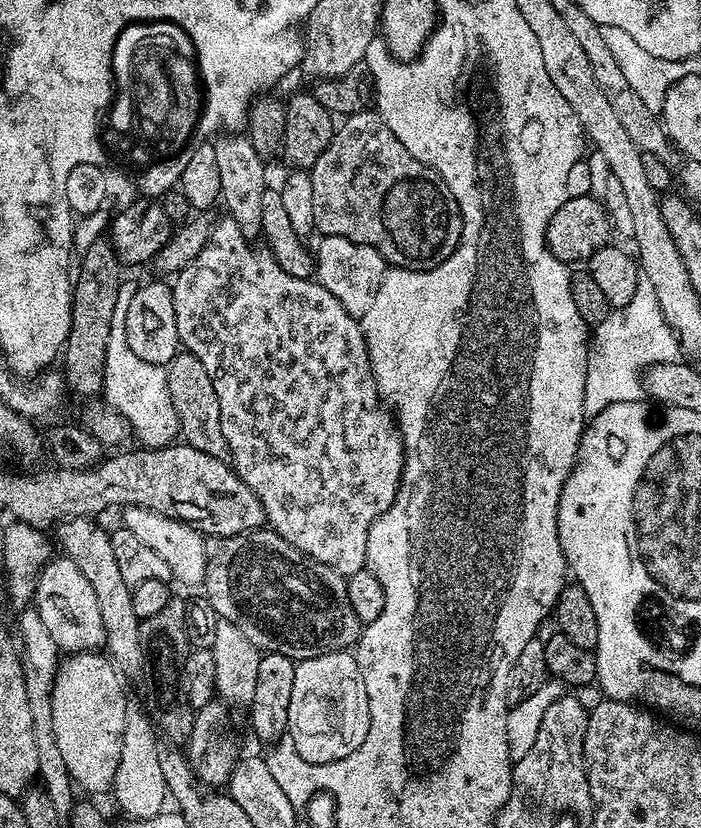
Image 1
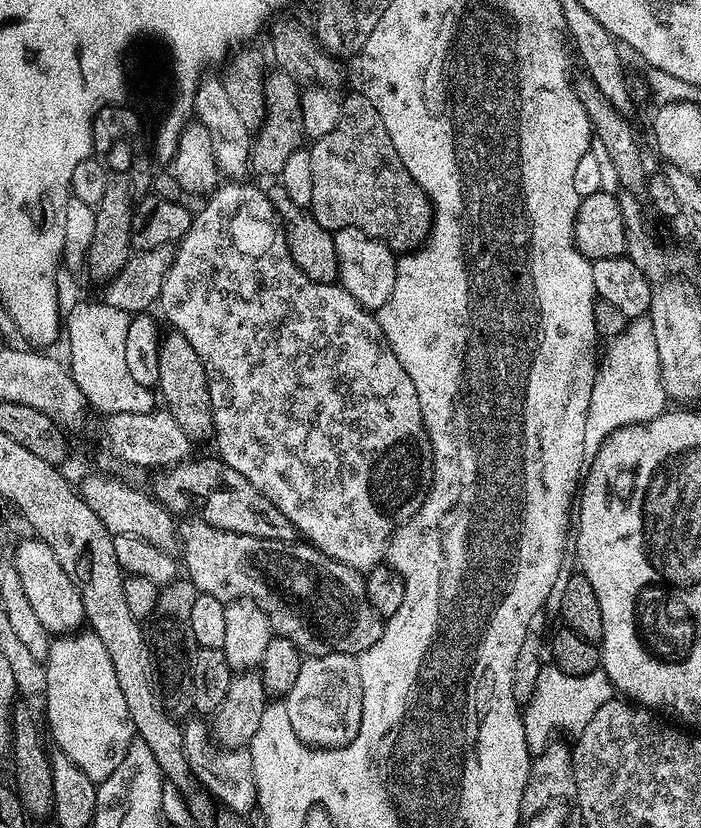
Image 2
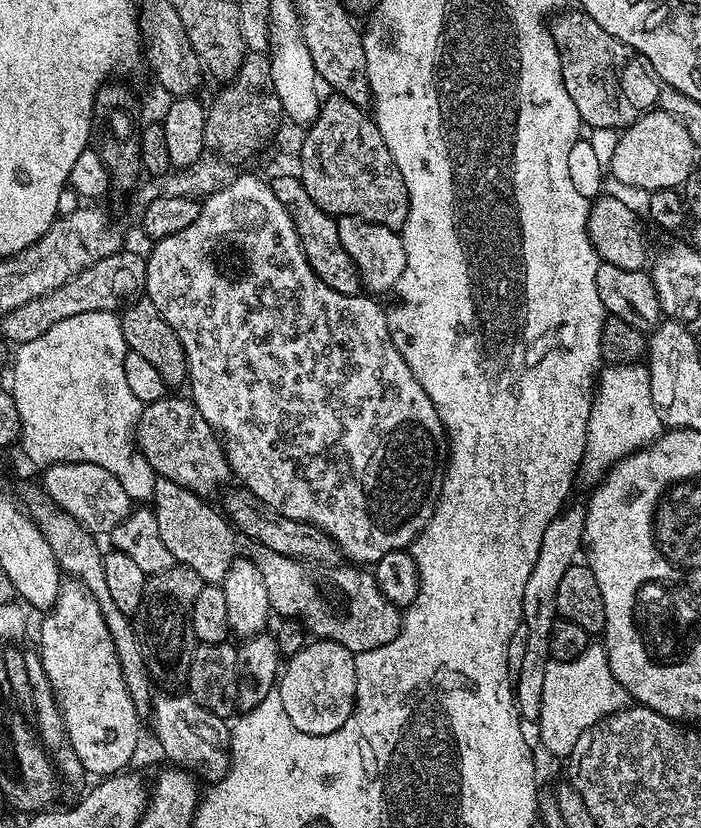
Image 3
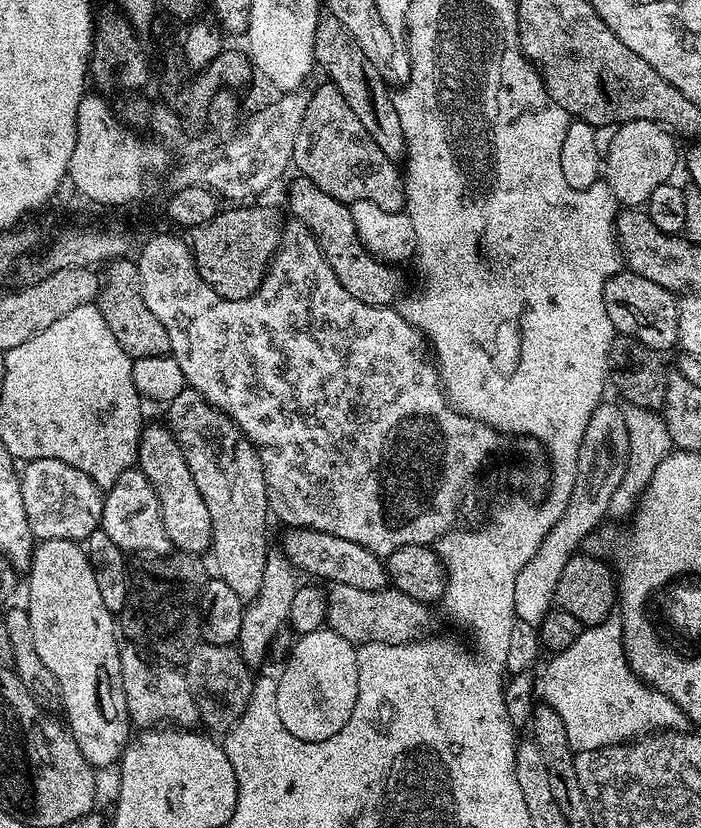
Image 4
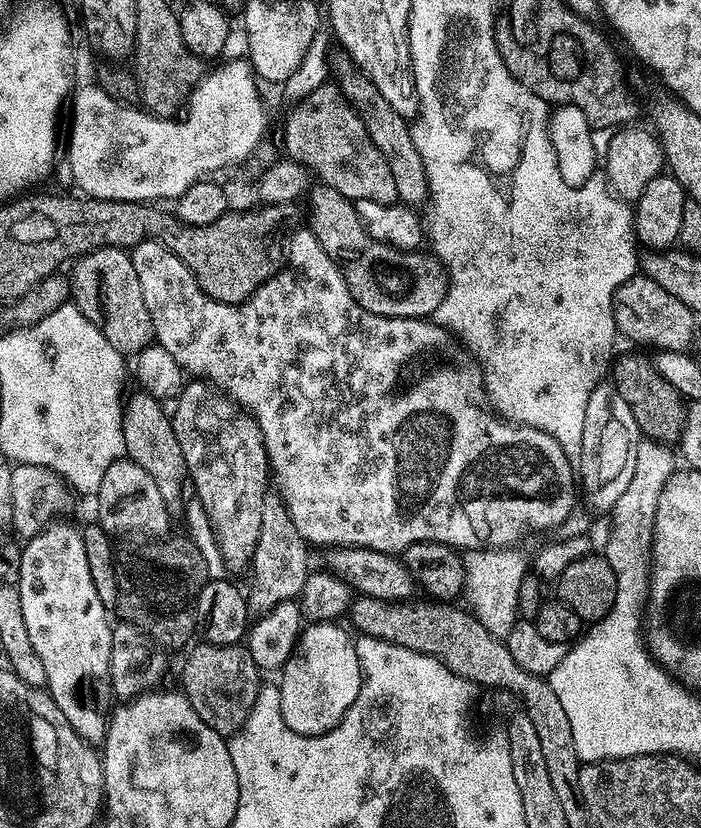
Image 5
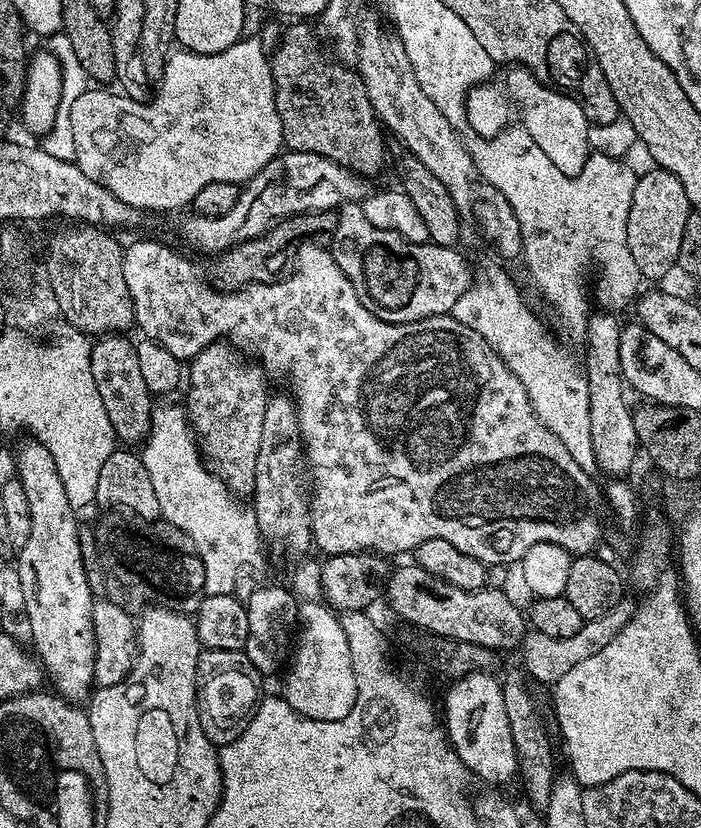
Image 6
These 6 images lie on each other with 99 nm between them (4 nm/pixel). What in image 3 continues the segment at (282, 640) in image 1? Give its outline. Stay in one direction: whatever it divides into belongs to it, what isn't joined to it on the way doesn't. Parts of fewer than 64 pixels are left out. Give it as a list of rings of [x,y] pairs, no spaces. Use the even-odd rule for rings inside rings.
[[[163,478],[157,479],[152,500],[158,522],[158,534],[162,534],[162,542],[166,542],[166,550],[174,554],[176,564],[186,565],[209,584],[220,584],[226,578],[230,566],[238,560],[238,532],[226,519],[225,513],[215,512],[204,501],[207,499],[201,493]],[[257,547],[254,563],[266,582],[266,594],[272,603],[272,612],[280,618],[299,620],[315,639],[338,642],[351,652],[369,652],[378,646],[386,646],[400,632],[401,609],[396,607],[378,586],[375,575],[360,566],[329,566],[312,560],[299,560],[278,554],[269,548]]]

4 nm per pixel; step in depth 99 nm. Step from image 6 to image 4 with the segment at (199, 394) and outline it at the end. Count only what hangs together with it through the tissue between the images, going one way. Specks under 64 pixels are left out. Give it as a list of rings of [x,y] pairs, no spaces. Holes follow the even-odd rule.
[[[185,387],[184,392],[178,394],[178,398],[167,404],[166,412],[168,412],[166,427],[174,434],[186,458],[186,466],[190,474],[194,474],[194,483],[202,494],[202,502],[206,502],[206,510],[210,510],[212,523],[210,557],[212,556],[213,562],[216,563],[215,575],[222,582],[226,582],[226,586],[230,586],[230,590],[234,590],[238,598],[249,602],[255,598],[262,586],[262,570],[266,570],[266,558],[270,551],[268,545],[270,509],[260,453],[228,415],[210,402],[199,399],[196,391],[190,387]]]

